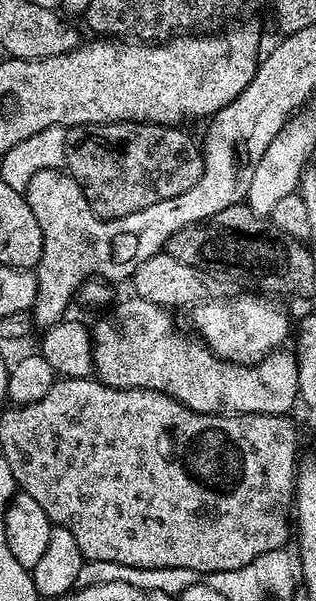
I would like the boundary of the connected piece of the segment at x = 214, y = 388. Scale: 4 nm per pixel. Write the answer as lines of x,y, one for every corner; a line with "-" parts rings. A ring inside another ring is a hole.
129,297
125,303
117,302
116,311
109,310
105,319
91,328
92,360
100,382
118,389
157,391
177,399
182,405
207,415
288,415
300,399
297,356
291,350
270,352
263,360
251,366
221,359
199,338
191,339
176,328
173,312
150,301

